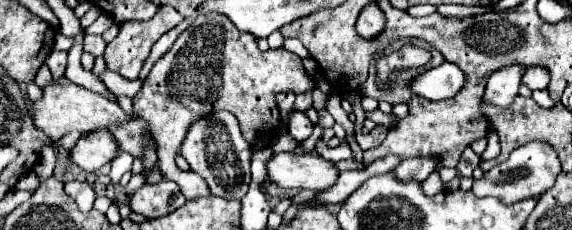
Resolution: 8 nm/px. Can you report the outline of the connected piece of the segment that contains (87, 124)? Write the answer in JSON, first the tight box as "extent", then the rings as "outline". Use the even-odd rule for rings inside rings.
{"extent":[30,77,128,143],"outline":[[[60,77],[60,79],[54,79],[52,83],[48,83],[42,89],[42,97],[32,103],[30,111],[32,111],[34,127],[44,131],[52,143],[56,143],[62,135],[66,135],[74,129],[80,133],[92,133],[96,129],[108,127],[110,123],[122,123],[128,119],[128,115],[120,109],[118,103],[112,103],[106,97],[88,91],[88,89],[72,83],[66,77]]]}

